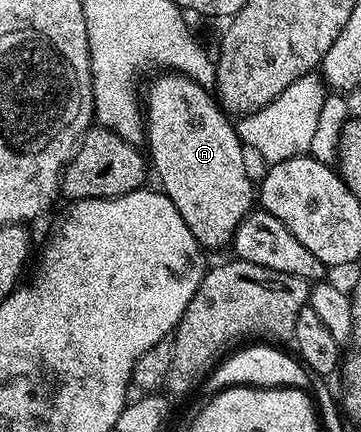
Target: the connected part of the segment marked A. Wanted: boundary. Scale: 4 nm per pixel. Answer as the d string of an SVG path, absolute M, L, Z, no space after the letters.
M164 71L159 76L160 79L156 80L149 89L147 86L146 89L146 146L148 145L146 153L150 158L154 177L156 173L157 179L160 180L159 188L170 199L170 203L174 203L174 207L178 207L178 215L182 215L186 227L190 227L190 235L194 235L194 239L198 239L201 249L211 251L211 249L220 249L223 245L225 247L231 246L236 228L240 226L242 219L247 217L254 209L254 181L248 178L248 165L244 162L246 146L240 141L237 126L230 120L229 114L221 109L219 100L205 86L200 85L192 77L185 77L183 74L174 71Z

